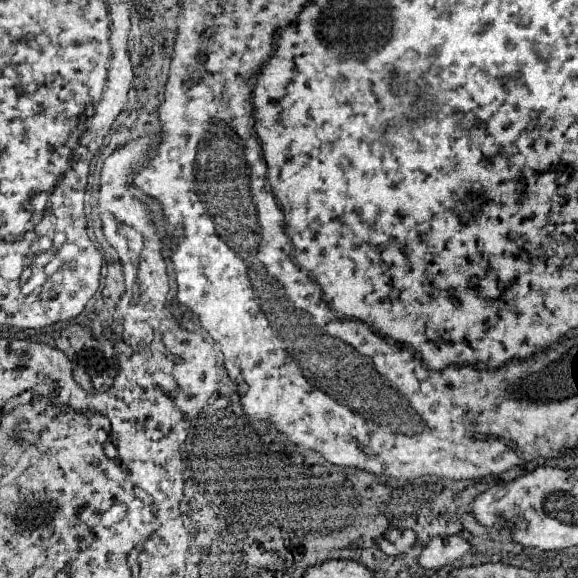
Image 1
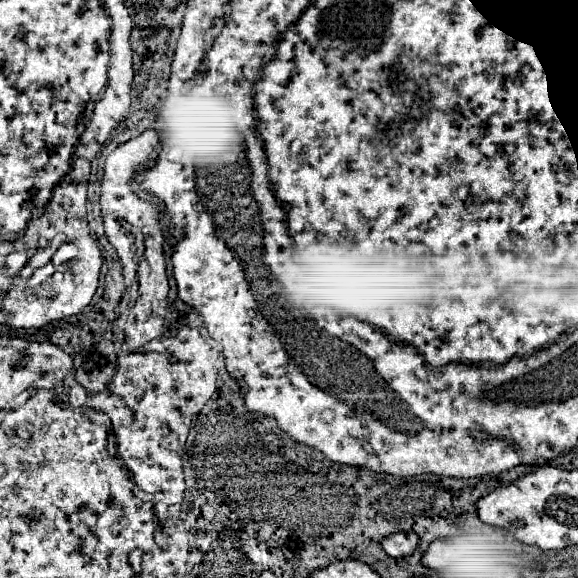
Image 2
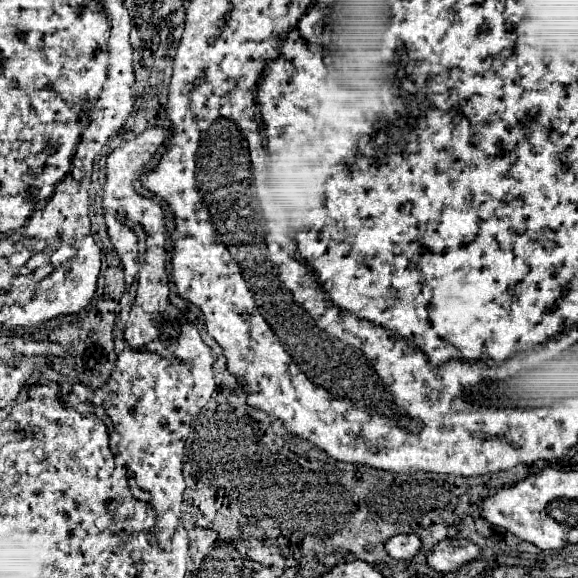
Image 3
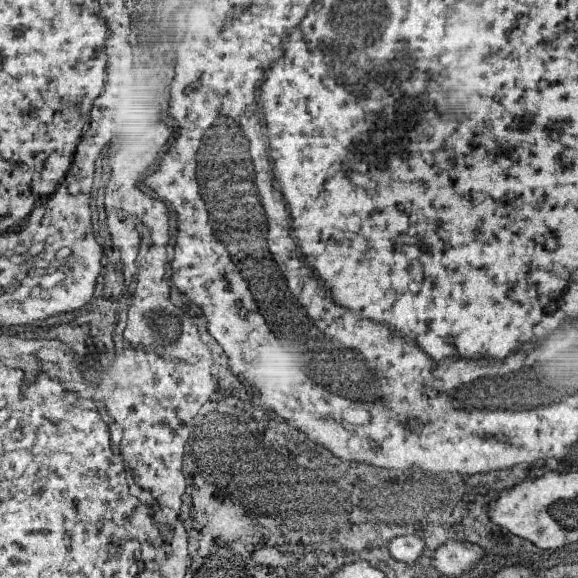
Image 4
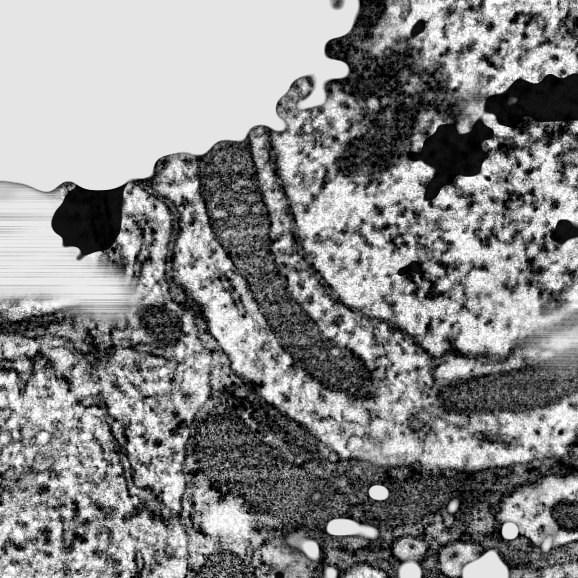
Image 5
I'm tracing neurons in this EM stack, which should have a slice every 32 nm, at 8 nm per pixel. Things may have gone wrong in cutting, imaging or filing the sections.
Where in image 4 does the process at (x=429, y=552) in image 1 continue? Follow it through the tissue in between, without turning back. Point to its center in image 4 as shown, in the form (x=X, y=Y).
(x=454, y=559)

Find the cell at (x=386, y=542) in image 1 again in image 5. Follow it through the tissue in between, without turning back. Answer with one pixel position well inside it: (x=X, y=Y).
(x=412, y=551)

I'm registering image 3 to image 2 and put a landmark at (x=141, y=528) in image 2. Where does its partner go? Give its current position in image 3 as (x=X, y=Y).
(x=141, y=528)

